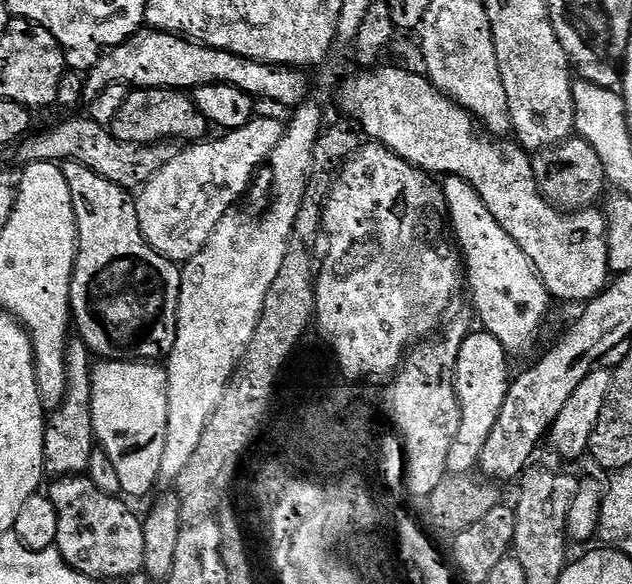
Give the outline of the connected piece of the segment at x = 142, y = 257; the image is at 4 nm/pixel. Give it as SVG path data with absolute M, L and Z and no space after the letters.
M67 163L63 166L63 177L67 177L67 189L71 189L71 205L75 209L77 218L77 260L73 266L73 280L71 281L71 319L75 324L76 334L88 345L90 352L101 361L161 361L169 356L177 340L177 302L181 292L182 268L173 260L163 257L143 237L139 217L137 216L136 198L126 188L107 181L107 177L99 177L87 165Z

